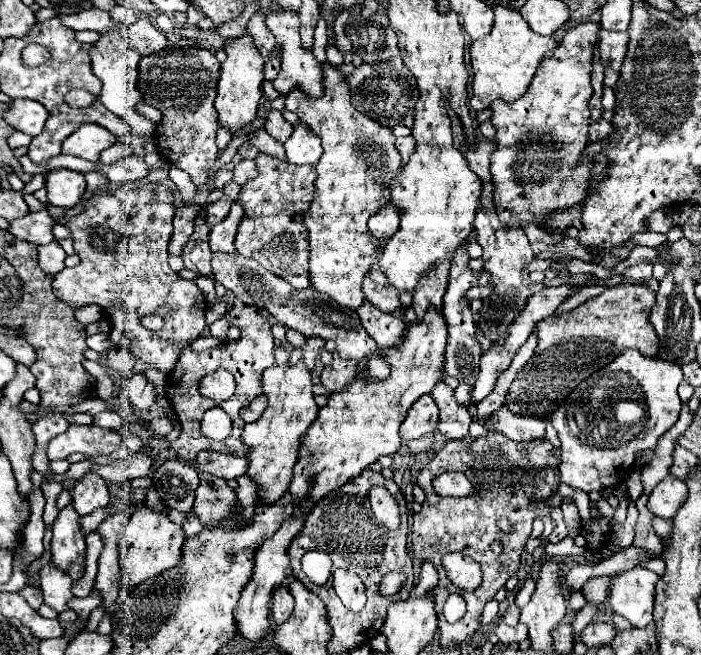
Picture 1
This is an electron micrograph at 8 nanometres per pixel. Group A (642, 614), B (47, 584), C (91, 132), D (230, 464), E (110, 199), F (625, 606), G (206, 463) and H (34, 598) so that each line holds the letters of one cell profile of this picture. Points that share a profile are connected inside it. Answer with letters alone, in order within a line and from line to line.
A F
B
C
D G
E
H

